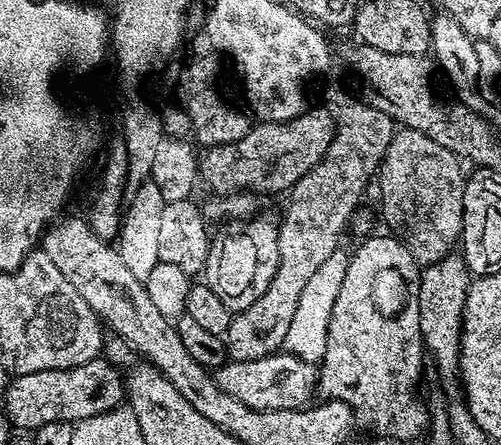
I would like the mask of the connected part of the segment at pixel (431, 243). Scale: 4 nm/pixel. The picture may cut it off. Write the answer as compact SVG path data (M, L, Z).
M407 128L393 133L390 148L384 153L378 183L387 229L403 239L421 264L442 261L461 237L466 174L460 171L460 166L461 159L442 148L442 144Z

